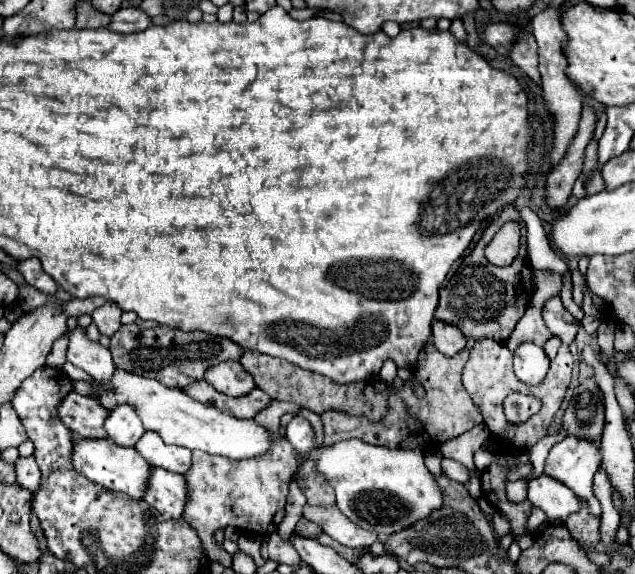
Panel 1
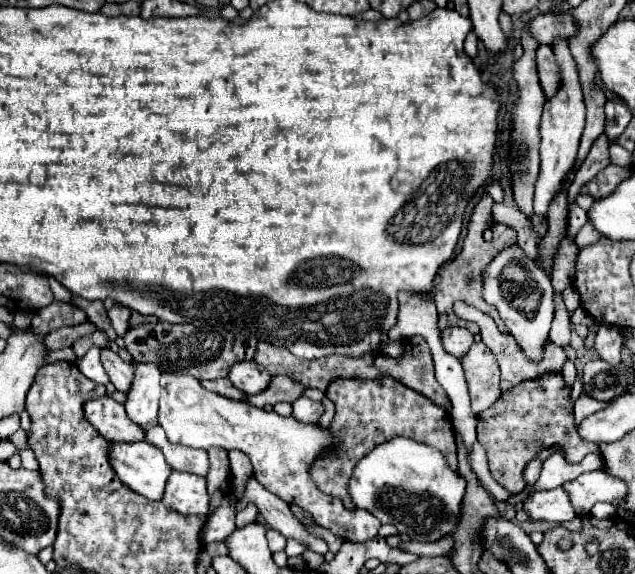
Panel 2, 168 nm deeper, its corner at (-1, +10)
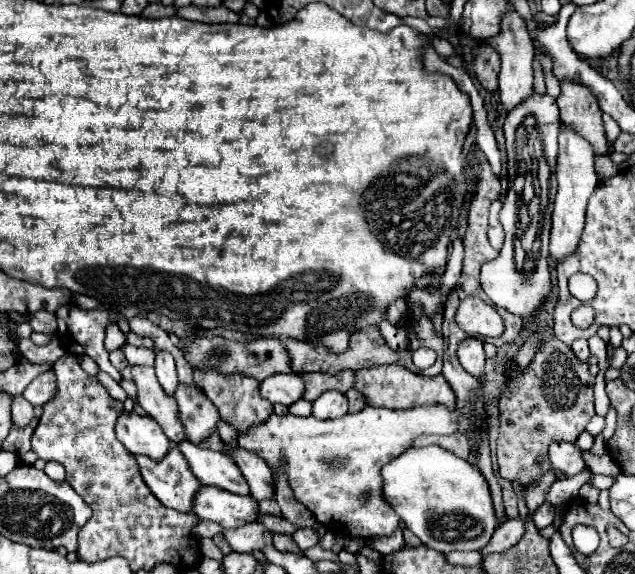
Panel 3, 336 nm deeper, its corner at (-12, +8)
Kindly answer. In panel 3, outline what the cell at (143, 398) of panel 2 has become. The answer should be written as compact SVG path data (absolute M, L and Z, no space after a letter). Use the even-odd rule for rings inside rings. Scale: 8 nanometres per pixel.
M158 350L154 368L156 368L156 376L158 376L158 382L162 384L162 388L168 394L174 394L176 388L178 388L178 376L176 376L174 356L170 352L166 352L166 350Z

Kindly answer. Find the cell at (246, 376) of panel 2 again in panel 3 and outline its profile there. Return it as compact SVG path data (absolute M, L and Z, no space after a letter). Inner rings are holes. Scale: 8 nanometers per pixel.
M274 374L260 382L260 394L272 404L292 406L304 396L304 380L298 374Z

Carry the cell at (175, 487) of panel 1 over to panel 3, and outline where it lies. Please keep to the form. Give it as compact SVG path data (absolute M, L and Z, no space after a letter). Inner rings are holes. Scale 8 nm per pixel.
M202 486L194 498L194 514L218 522L224 530L258 522L260 508L254 496L228 494L214 486Z

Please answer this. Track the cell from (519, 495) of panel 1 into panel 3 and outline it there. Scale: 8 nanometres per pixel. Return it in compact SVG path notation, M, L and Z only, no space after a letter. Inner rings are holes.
M554 442L550 446L550 462L556 470L562 470L566 476L574 476L586 468L580 448L572 442Z

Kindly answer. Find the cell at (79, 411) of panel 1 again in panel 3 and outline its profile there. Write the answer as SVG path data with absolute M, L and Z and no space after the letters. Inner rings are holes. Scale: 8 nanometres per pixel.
M124 412L118 418L116 436L134 456L144 454L156 462L170 450L170 440L160 430L160 424L154 418L140 416L136 412Z

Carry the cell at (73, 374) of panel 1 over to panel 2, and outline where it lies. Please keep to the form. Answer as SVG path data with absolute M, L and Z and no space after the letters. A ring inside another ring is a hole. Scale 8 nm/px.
M93 346L81 360L77 360L77 368L79 368L87 378L91 378L93 382L97 382L97 384L107 384L109 378L107 378L107 374L105 374L103 366L101 366L99 350L101 350L101 348L95 348L95 346Z

